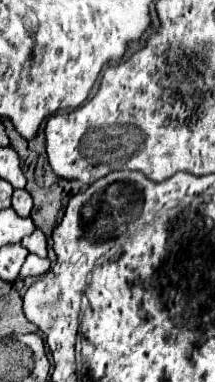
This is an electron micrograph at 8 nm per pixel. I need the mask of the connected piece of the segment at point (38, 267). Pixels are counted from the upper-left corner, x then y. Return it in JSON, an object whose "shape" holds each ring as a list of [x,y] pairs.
{"shape":[[[29,254],[23,268],[21,268],[21,278],[29,278],[29,276],[41,276],[49,270],[51,262],[49,258],[39,258],[35,254]]]}

